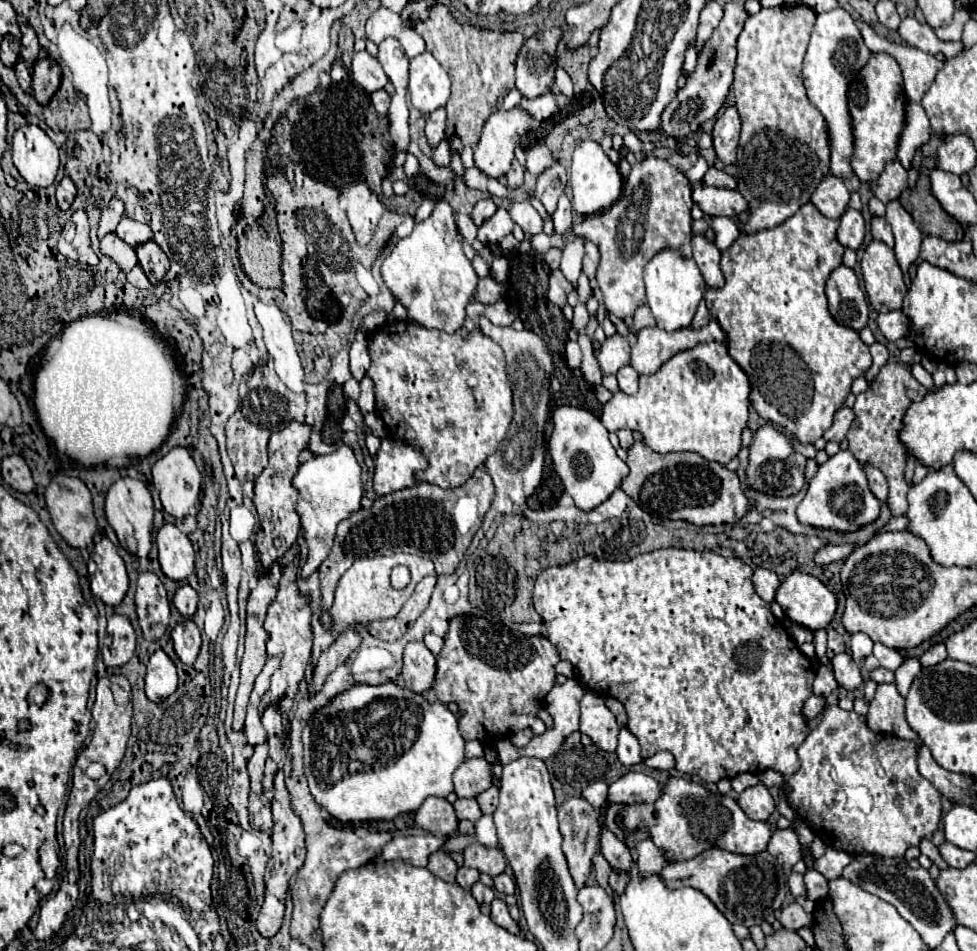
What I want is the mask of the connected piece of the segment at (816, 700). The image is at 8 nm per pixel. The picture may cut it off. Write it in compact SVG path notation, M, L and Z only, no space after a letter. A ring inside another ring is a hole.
M811 695L803 707L803 715L807 719L815 719L825 707L825 695Z

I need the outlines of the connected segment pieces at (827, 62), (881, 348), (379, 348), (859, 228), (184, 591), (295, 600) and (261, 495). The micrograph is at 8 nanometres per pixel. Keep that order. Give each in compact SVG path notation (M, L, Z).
M843 7L817 15L811 43L803 61L803 79L809 101L821 111L821 115L829 123L829 139L831 139L831 175L839 179L851 179L851 157L853 157L853 129L851 117L847 109L847 87L857 71L867 63L871 51L865 47L861 29L855 25L851 13Z
M873 343L869 347L869 351L871 351L871 357L873 357L873 365L871 365L871 369L867 371L865 377L867 377L867 381L873 381L877 377L877 373L879 373L879 369L887 363L889 351L887 351L887 347L883 343Z
M395 321L373 331L369 353L371 367L367 375L375 383L377 415L381 415L393 437L411 443L427 457L429 467L417 475L419 481L435 483L443 489L463 485L495 453L513 419L513 397L503 349L481 331L461 327L455 333L443 333L439 329L423 329L409 321Z
M847 209L843 213L843 217L839 219L839 229L837 229L837 237L841 241L841 245L857 251L863 243L865 237L865 221L863 215L855 209Z
M181 585L181 587L177 589L175 597L173 597L175 607L177 607L179 613L185 615L185 617L191 617L191 615L195 613L195 609L197 609L197 601L199 601L197 591L195 591L191 585Z
M297 561L289 563L283 569L283 577L279 581L277 597L269 605L267 619L265 619L265 629L271 635L267 641L267 653L269 655L279 655L281 657L281 667L273 673L271 677L271 687L261 699L261 713L265 707L269 707L273 701L279 701L279 711L287 723L289 709L293 705L293 699L299 691L299 683L303 681L305 669L311 665L311 647L313 647L313 633L311 633L311 597L307 593L301 593L297 587Z
M293 421L289 427L273 433L269 439L269 465L263 469L261 477L255 483L255 499L253 499L261 519L261 527L255 535L255 547L263 563L263 573L269 571L275 559L285 555L285 551L295 543L301 531L301 521L299 515L295 513L295 501L299 497L299 491L291 485L291 479L297 473L299 455L301 451L307 449L309 437L311 437L311 425Z

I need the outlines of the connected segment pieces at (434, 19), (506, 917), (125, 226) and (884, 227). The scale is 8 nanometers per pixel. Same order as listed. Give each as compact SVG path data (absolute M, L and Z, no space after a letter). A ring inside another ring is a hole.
M441 3L433 5L427 21L415 25L415 31L425 39L427 51L441 63L451 77L451 99L447 103L447 141L451 155L461 153L465 145L477 145L481 129L491 113L499 111L503 97L515 85L515 59L523 45L521 33L499 33L459 25L449 9Z
M495 899L495 901L491 903L491 921L497 923L499 927L507 929L507 931L513 933L513 935L519 935L519 925L511 919L505 901L501 901L501 899Z
M123 217L117 225L117 231L115 231L125 243L129 243L131 247L137 247L139 243L145 243L151 239L151 227L147 223L139 223L139 221L133 221L129 217Z
M875 217L871 221L871 233L873 233L873 239L883 241L889 247L893 247L893 233L891 233L891 227L885 223L883 217Z

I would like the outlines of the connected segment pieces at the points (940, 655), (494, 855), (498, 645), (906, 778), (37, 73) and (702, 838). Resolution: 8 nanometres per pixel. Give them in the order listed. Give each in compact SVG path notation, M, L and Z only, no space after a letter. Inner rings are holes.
M943 643L933 645L931 649L927 649L927 651L919 657L921 667L931 667L931 665L937 665L937 663L941 663L941 661L945 661L945 659L947 659L947 651L945 651L945 645L943 645Z
M481 843L469 845L463 851L465 867L473 867L479 873L487 873L491 877L497 877L505 871L505 857L499 847L485 847Z
M455 617L449 623L445 645L437 655L437 677L433 689L427 691L427 699L453 701L459 707L461 717L457 723L465 741L476 739L490 745L490 740L485 740L485 737L511 735L519 729L543 733L545 723L537 717L537 713L543 707L543 697L547 697L555 685L555 665L559 661L559 651L549 643L547 637L527 637L503 625L489 623L483 617Z
M833 705L833 707L827 707L823 711L823 717L821 717L819 725L815 729L811 729L809 737L801 743L797 753L799 753L801 767L799 767L799 771L795 775L789 777L791 793L789 793L787 801L793 807L793 811L799 815L799 819L803 823L807 823L813 829L813 833L825 841L827 847L843 849L845 853L851 853L851 855L873 853L873 855L881 855L881 857L887 857L887 859L901 859L911 845L919 845L921 839L931 839L933 837L933 833L935 833L935 829L937 829L937 825L941 821L941 793L925 777L919 775L919 769L917 769L919 743L917 741L905 741L905 739L889 735L889 733L877 733L867 725L865 715L859 715L855 711L843 711L839 705Z
M43 57L33 65L33 97L39 105L47 105L61 85L61 69L55 59Z
M669 777L669 783L663 787L663 795L653 805L645 803L625 805L621 809L621 815L623 815L621 827L625 831L651 827L653 843L665 849L667 855L675 861L691 859L711 847L729 849L741 855L755 855L765 851L773 833L767 821L749 819L733 797L709 793L703 785L681 777Z

